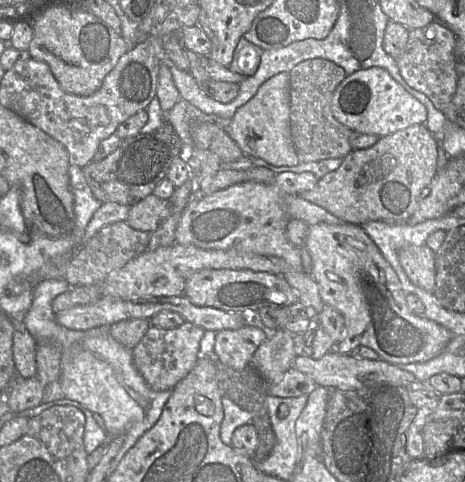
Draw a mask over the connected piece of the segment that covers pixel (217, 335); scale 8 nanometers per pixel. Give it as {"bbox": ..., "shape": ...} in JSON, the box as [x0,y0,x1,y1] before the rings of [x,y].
{"bbox":[201,325,269,370],"shape":[[[255,325],[204,332],[201,355],[214,355],[223,365],[234,370],[242,370],[250,365],[254,352],[269,335],[266,329]]]}

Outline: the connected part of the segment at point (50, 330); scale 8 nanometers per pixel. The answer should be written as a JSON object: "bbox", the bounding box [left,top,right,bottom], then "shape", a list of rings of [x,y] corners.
{"bbox":[23,279,171,464],"shape":[[[45,279],[38,282],[33,288],[32,305],[26,314],[23,325],[33,336],[36,343],[50,343],[58,345],[61,349],[59,381],[65,398],[82,404],[92,413],[99,414],[104,420],[104,430],[111,435],[124,434],[124,442],[115,458],[116,464],[123,454],[132,448],[138,439],[152,428],[161,416],[163,407],[167,402],[171,390],[154,391],[145,382],[135,368],[132,351],[116,341],[109,333],[109,327],[97,327],[87,331],[70,330],[60,325],[52,310],[53,300],[67,291],[71,285],[64,279]]]}

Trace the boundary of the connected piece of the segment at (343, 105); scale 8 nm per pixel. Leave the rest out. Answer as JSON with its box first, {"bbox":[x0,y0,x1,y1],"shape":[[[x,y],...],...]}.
{"bbox":[331,67,427,138],"shape":[[[380,67],[360,70],[346,76],[334,91],[331,111],[333,117],[352,132],[376,135],[380,138],[412,125],[425,124],[427,119],[427,109],[424,105],[398,84],[385,69]]]}

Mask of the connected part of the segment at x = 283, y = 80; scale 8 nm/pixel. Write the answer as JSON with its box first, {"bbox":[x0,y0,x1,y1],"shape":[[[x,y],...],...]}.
{"bbox":[227,72,300,167],"shape":[[[282,72],[268,79],[252,99],[237,109],[228,122],[227,132],[244,156],[260,158],[276,167],[300,163],[291,139],[289,92],[289,73]]]}

